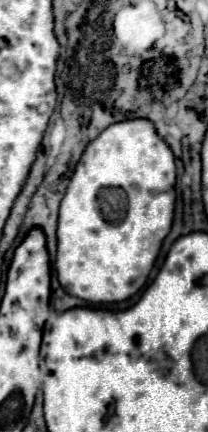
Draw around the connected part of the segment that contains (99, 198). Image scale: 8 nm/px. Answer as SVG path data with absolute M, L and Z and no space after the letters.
M126 119L106 127L90 141L70 177L60 203L56 273L66 293L90 303L126 301L138 293L154 267L164 237L174 217L176 165L168 143L156 133L150 119Z

